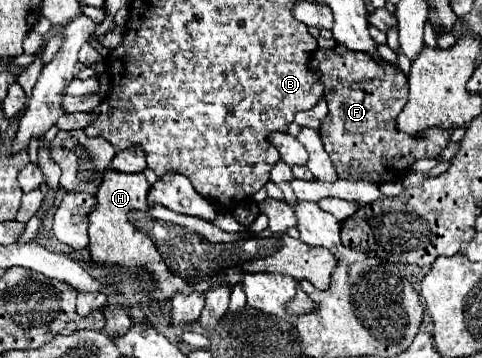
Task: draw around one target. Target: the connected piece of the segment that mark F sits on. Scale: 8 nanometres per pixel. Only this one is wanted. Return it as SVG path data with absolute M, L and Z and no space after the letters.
M339 45L335 49L317 49L311 55L309 69L313 69L325 85L323 97L327 101L329 113L327 113L325 123L321 123L319 133L321 133L321 141L333 161L333 167L339 179L369 181L373 185L383 185L385 181L401 181L415 161L437 159L447 147L453 129L443 129L435 125L435 127L425 129L421 135L409 135L409 133L401 133L395 127L395 119L401 107L407 103L407 75L395 63L377 61L369 53L351 51Z

